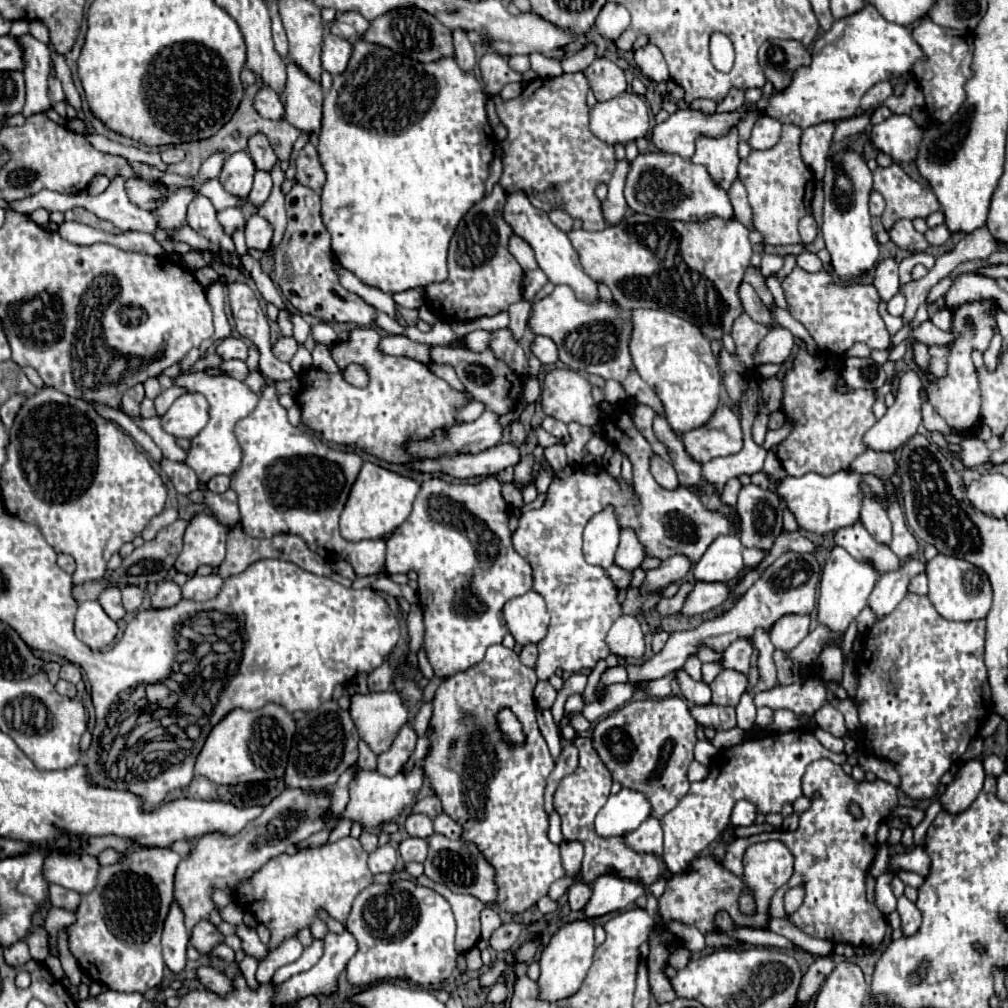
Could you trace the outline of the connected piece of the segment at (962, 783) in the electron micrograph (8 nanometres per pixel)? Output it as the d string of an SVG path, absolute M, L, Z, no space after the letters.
M971 759L959 769L959 773L953 777L953 783L945 789L939 801L949 813L959 813L975 801L975 797L983 787L983 781L985 781L985 771L981 761Z

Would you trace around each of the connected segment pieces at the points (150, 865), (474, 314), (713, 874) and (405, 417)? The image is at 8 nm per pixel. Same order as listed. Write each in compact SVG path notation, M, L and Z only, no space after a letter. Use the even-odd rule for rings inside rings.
M135 849L125 853L121 861L115 865L107 865L99 869L99 881L91 893L81 895L81 903L77 909L77 921L69 927L69 949L77 959L83 973L91 979L99 981L107 989L119 993L145 993L155 987L163 979L163 959L161 959L161 929L169 907L173 903L173 875L181 857L173 849ZM119 933L129 933L129 941L119 938Z
M495 185L493 193L475 203L461 219L449 245L447 281L431 283L425 289L427 305L433 309L433 313L437 313L437 317L449 319L455 315L465 315L465 319L477 319L505 311L509 305L523 299L523 269L507 249L507 239L513 231L501 217L503 203L505 191Z
M697 857L691 865L691 871L681 873L681 875L671 875L667 879L667 887L665 893L659 899L659 913L661 919L675 919L681 921L685 925L695 925L701 933L709 933L715 931L713 927L713 915L721 909L725 909L735 923L739 925L747 925L747 927L765 927L769 917L765 917L763 921L759 919L759 911L747 915L739 909L739 877L735 877L733 873L729 873L727 869L723 869L721 863L713 861L713 857Z
M355 327L349 331L347 341L337 341L331 347L331 357L339 365L339 369L345 369L349 363L359 363L365 367L369 373L369 385L365 389L355 389L347 381L343 381L341 375L325 373L319 367L309 367L305 369L299 379L301 387L297 391L297 403L301 407L301 423L307 429L313 429L323 435L323 439L337 443L337 445L347 445L353 449L359 449L367 455L373 455L377 459L383 459L387 463L395 465L405 465L413 471L419 473L443 473L451 475L451 457L413 457L407 453L407 443L409 441L427 441L435 435L435 431L449 431L453 425L457 425L457 413L463 405L471 403L473 397L469 393L459 393L451 389L443 379L439 379L431 369L415 359L409 357L391 357L379 351L379 343L385 335L379 329L367 329L367 327Z

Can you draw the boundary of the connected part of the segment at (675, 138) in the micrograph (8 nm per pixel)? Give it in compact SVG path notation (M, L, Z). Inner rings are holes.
M743 105L741 109L737 111L731 111L731 113L703 113L703 111L697 111L697 109L691 109L691 107L685 107L685 109L679 109L677 113L673 113L665 123L659 123L655 125L653 129L653 143L657 145L657 149L665 151L665 153L675 153L675 155L681 155L683 159L691 159L693 153L695 153L695 141L697 141L697 135L701 137L715 137L719 133L719 137L727 135L733 127L739 125L739 121L747 115L749 107Z

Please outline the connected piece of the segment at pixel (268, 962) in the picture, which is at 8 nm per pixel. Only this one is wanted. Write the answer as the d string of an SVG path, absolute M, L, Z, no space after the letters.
M287 937L277 949L271 949L269 955L259 961L257 981L259 983L269 983L271 977L273 977L273 973L279 967L297 961L301 957L301 951L303 951L303 945L299 943L299 939L297 937Z

